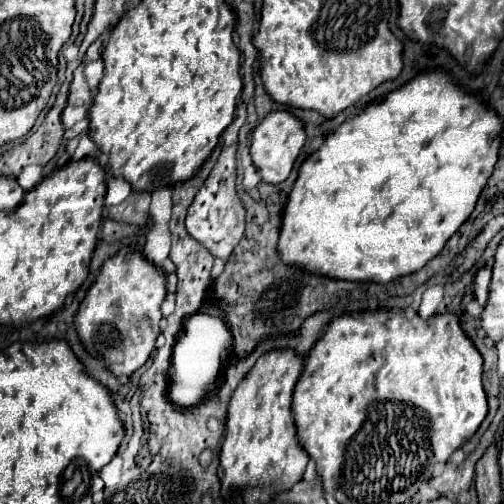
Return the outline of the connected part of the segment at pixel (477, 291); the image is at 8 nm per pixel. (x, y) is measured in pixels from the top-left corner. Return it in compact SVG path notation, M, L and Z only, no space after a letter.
M482 267L482 269L478 269L478 273L476 273L476 279L474 279L474 297L476 297L476 301L478 301L480 305L484 305L486 299L488 299L490 277L492 277L490 267Z

